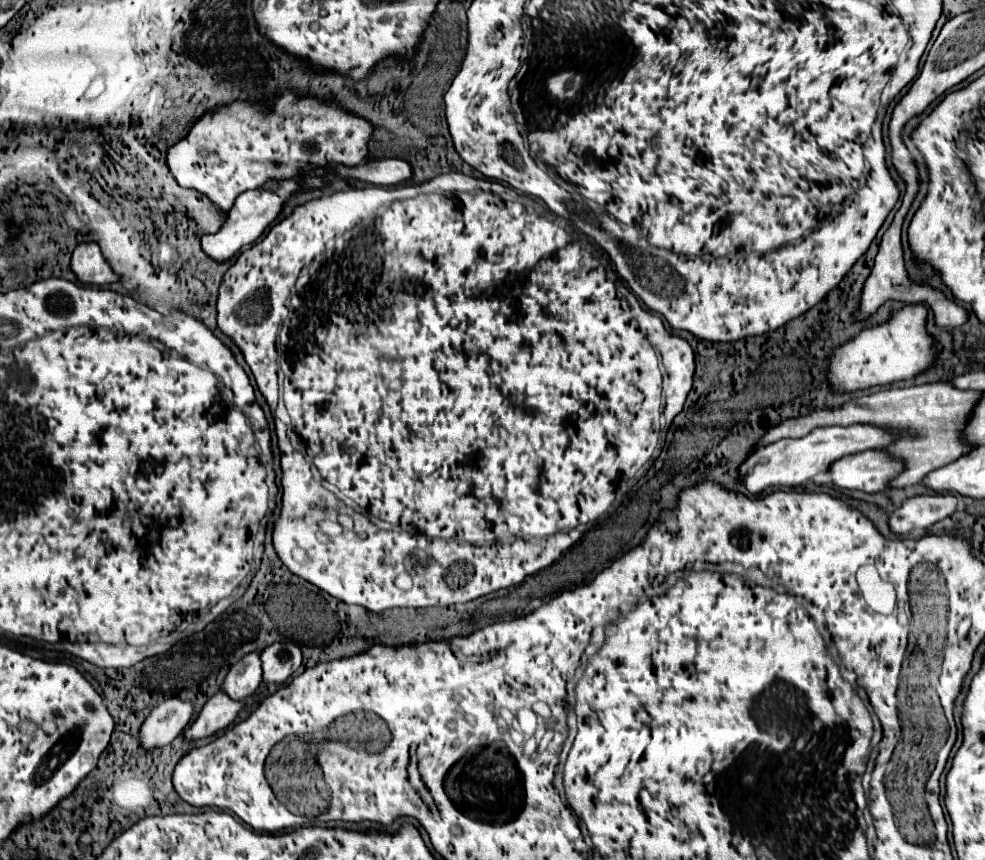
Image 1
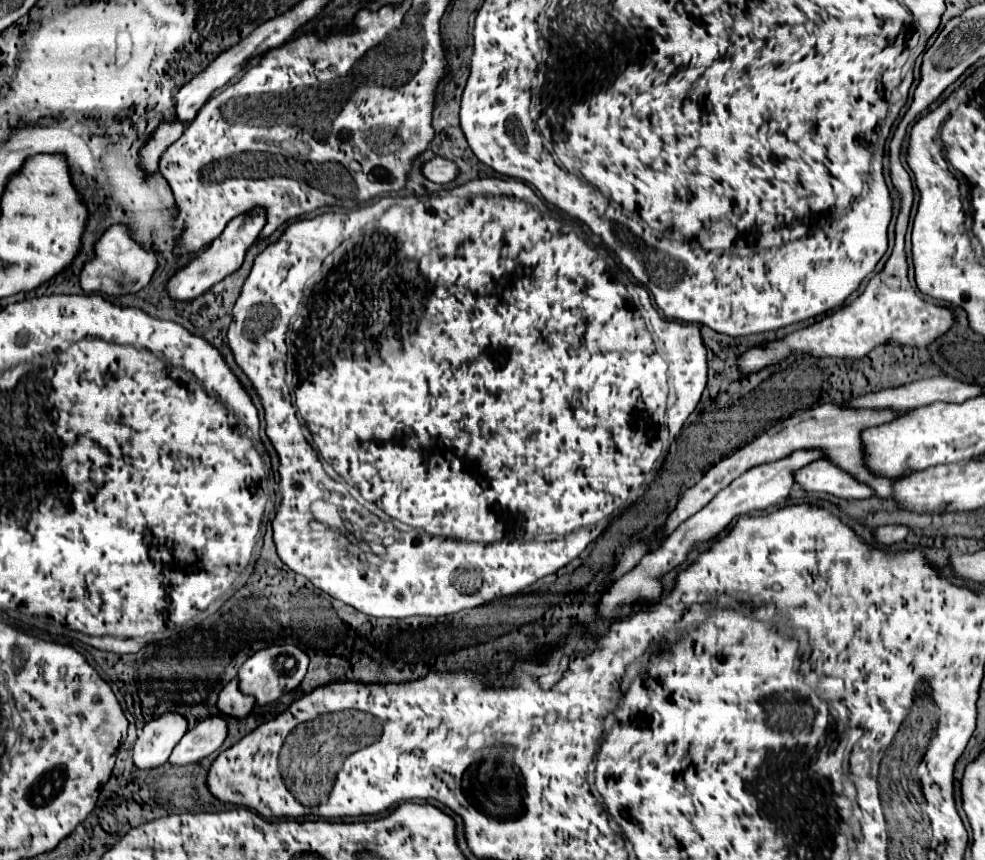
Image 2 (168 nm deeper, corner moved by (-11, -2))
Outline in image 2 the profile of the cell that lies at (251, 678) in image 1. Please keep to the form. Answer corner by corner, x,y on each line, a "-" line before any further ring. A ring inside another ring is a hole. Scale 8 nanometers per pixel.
238,678
230,680
220,696
218,696
218,710
224,714
224,716
234,716
234,718
244,718
252,712
254,708
254,698
244,694
240,688
238,688

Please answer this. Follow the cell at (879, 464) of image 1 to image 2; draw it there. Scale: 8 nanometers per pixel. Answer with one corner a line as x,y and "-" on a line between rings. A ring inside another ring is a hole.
820,460
804,466
804,470
796,472
796,482
808,492
826,492
838,498
870,498
872,488
854,478
850,472
842,470
830,460

